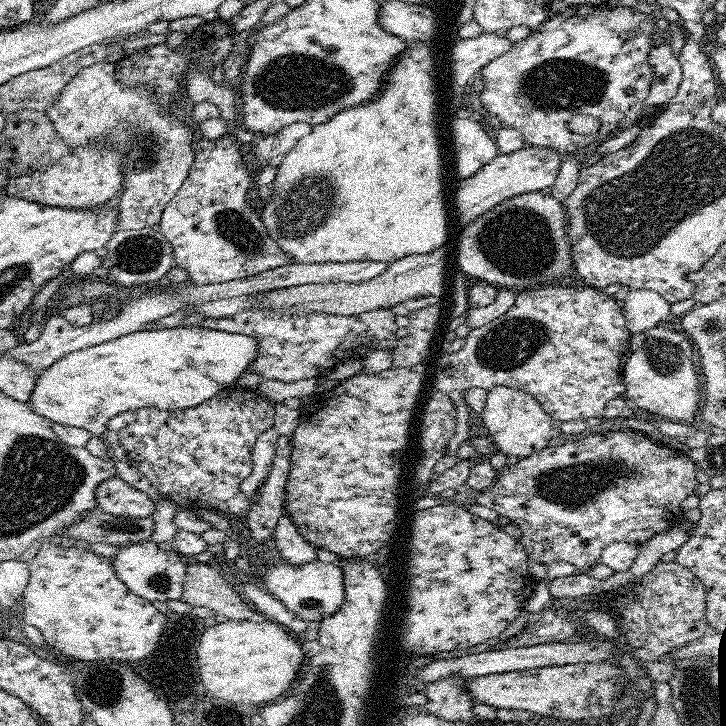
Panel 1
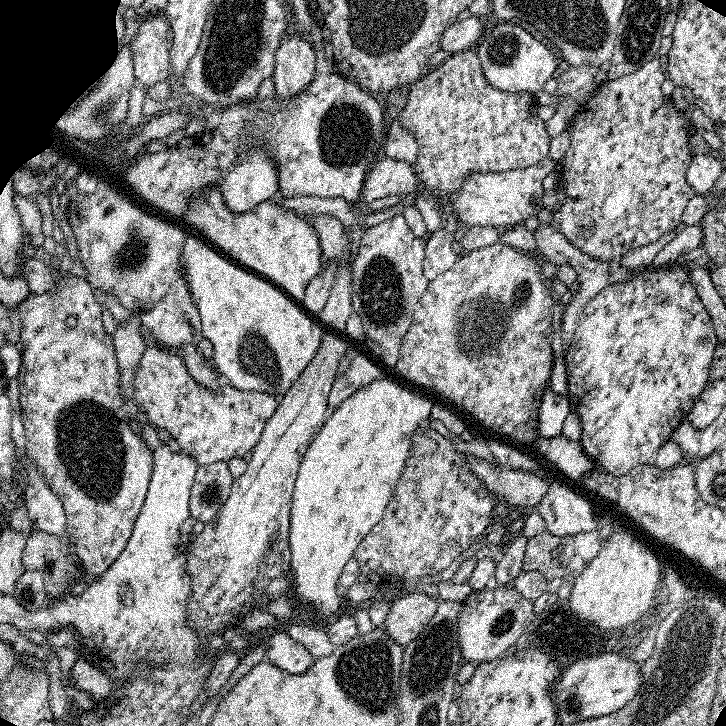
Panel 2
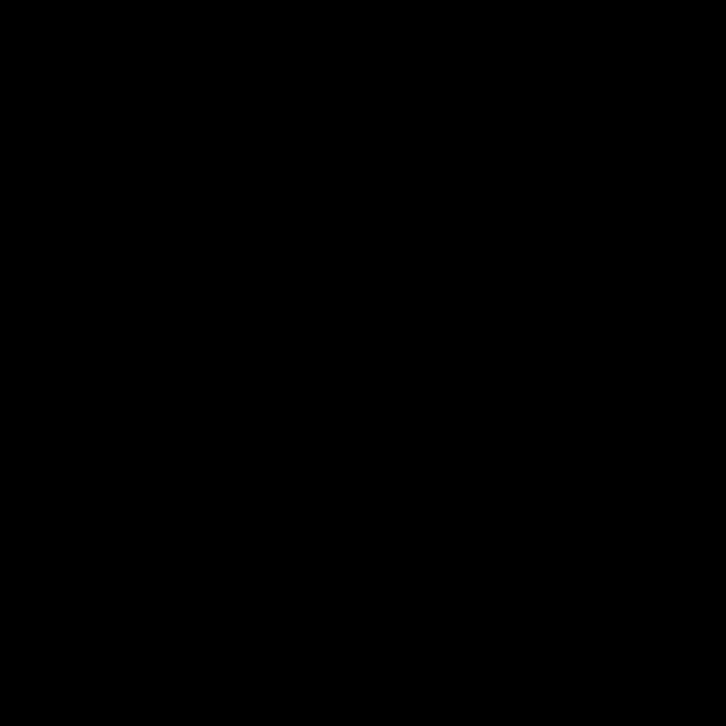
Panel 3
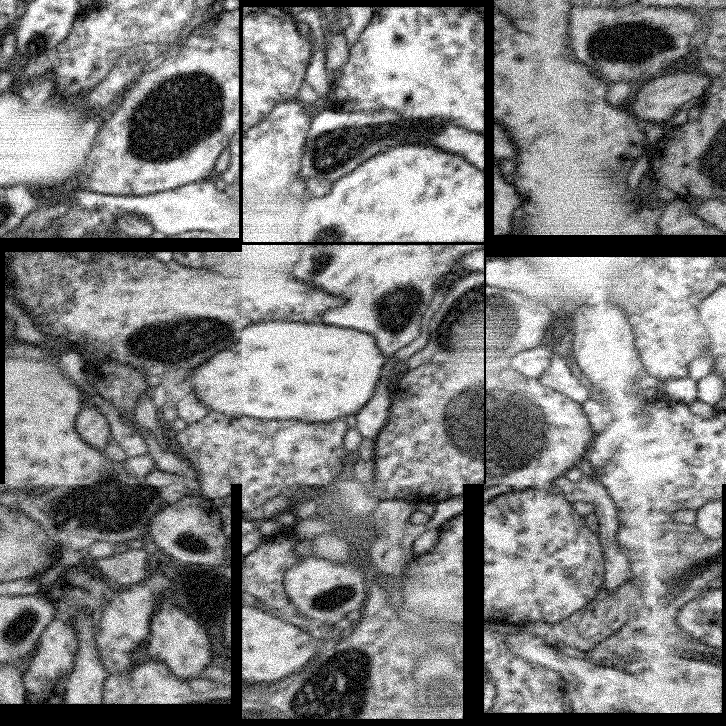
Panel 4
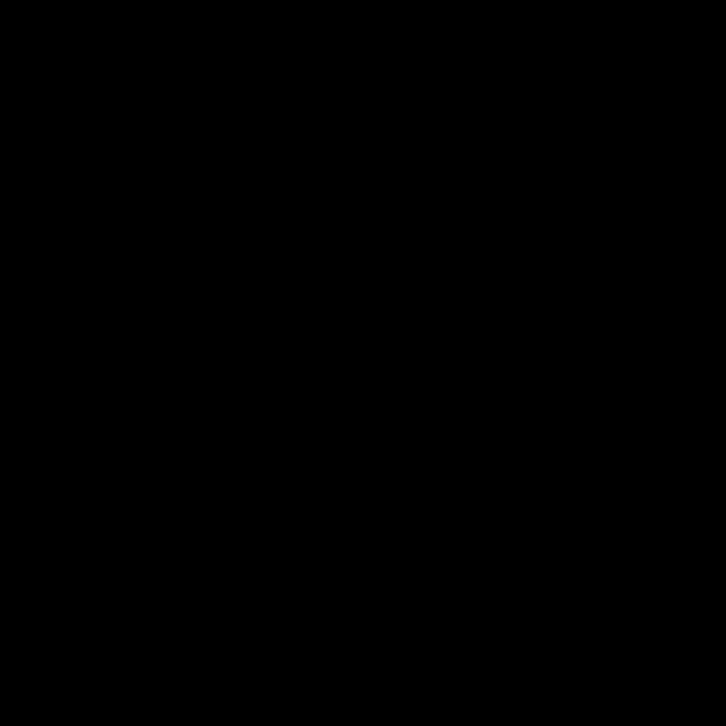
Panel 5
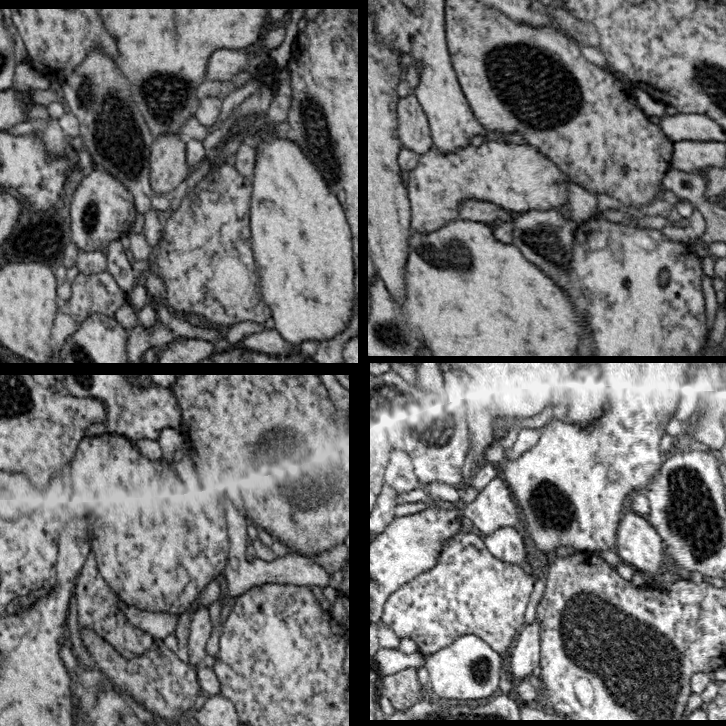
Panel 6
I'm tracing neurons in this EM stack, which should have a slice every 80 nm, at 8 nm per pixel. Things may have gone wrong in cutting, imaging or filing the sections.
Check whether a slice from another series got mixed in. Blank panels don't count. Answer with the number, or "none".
none

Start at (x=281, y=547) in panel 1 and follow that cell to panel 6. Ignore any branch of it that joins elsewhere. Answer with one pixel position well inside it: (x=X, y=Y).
(x=178, y=358)

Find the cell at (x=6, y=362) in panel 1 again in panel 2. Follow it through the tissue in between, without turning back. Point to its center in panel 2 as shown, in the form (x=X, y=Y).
(x=290, y=656)

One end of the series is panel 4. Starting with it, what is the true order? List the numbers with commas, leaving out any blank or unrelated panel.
4, 6, 2, 1

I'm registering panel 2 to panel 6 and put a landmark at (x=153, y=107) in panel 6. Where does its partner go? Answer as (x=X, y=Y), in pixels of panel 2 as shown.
(x=381, y=675)

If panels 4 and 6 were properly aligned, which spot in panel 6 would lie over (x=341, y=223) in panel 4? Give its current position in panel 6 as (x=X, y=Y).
(x=471, y=261)

